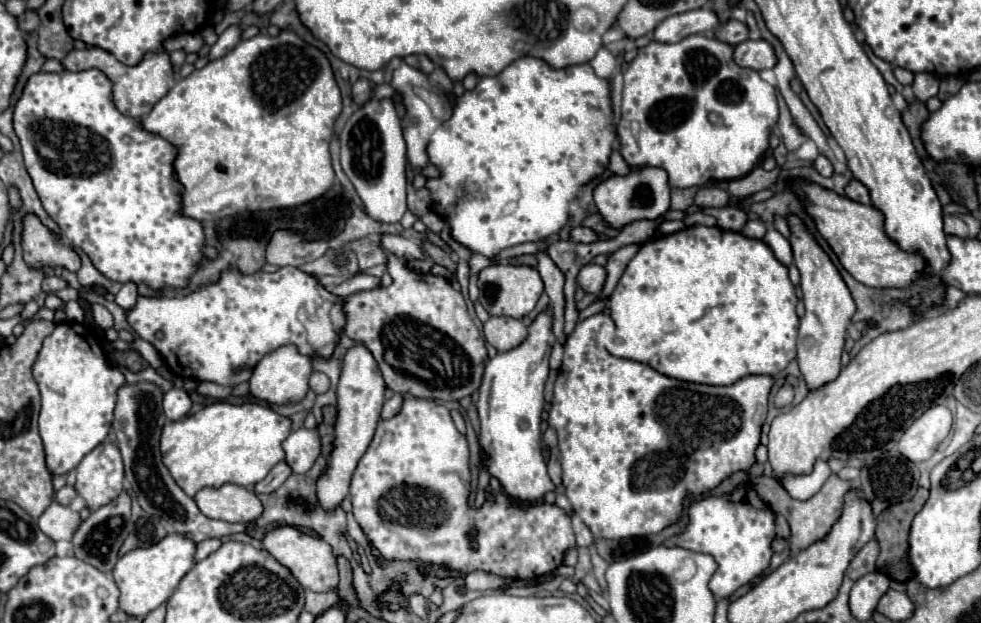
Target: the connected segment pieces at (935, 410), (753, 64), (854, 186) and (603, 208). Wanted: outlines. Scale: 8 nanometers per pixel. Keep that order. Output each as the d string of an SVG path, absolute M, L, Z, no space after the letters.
M933 406L905 430L899 442L899 452L915 464L929 460L951 432L951 426L951 410L947 406Z
M745 40L743 44L735 46L735 62L739 66L763 70L773 68L777 64L777 56L767 40Z
M851 180L845 188L845 196L855 200L855 202L861 202L861 204L871 204L871 196L869 196L869 190L865 184L861 184L859 180Z
M645 166L641 170L631 170L629 176L611 176L609 180L601 182L593 190L593 196L595 196L595 204L597 204L599 212L603 214L603 218L611 226L621 228L635 220L659 218L661 214L665 214L669 210L669 202L671 202L669 200L671 188L667 182L667 172L663 172L661 168Z

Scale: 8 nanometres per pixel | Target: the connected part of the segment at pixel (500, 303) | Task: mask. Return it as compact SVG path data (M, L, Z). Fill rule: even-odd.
M497 264L481 270L479 274L479 302L491 316L511 316L523 318L529 314L539 296L543 294L543 280L535 268L529 266L511 266L511 264Z

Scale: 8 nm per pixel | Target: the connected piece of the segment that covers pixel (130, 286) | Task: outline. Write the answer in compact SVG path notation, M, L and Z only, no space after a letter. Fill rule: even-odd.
M133 282L123 284L115 296L115 304L121 306L125 312L129 312L135 306L135 300L137 300L137 286Z

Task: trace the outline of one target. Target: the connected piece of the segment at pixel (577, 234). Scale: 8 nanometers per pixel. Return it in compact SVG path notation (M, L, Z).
M571 228L571 240L575 242L595 242L597 240L597 234L591 230L591 228Z

